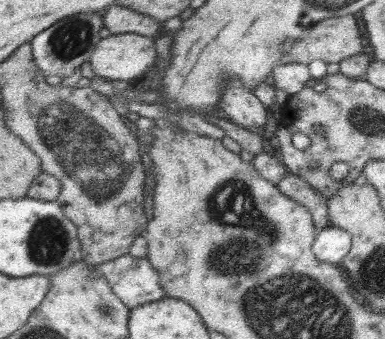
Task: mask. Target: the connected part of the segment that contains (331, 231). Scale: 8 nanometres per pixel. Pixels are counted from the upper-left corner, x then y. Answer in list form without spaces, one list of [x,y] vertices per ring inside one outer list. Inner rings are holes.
[[[328,226],[318,232],[312,248],[314,248],[314,254],[318,260],[338,266],[351,250],[351,244],[351,236],[346,230]]]

